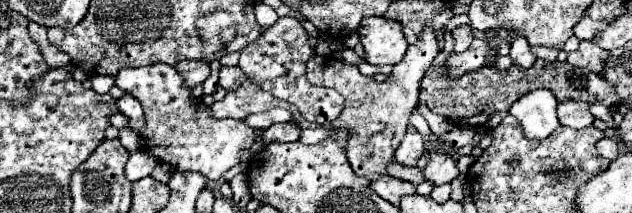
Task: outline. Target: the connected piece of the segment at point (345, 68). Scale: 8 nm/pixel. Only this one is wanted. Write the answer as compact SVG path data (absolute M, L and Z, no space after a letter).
M426 27L422 31L420 41L408 47L404 59L398 65L394 65L392 75L388 75L386 81L382 83L362 75L356 65L338 61L334 55L328 57L314 55L308 61L308 71L306 71L308 81L316 87L332 87L344 97L344 111L330 125L336 129L346 129L350 133L348 161L356 175L368 181L376 181L386 175L386 167L394 161L394 151L400 145L402 137L406 135L408 117L418 105L420 79L424 77L426 69L432 65L436 55L438 55L438 41L434 37L434 31Z

